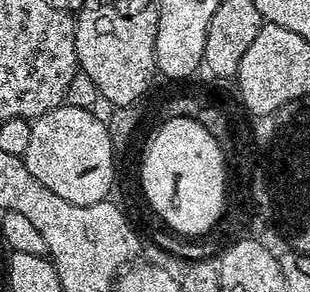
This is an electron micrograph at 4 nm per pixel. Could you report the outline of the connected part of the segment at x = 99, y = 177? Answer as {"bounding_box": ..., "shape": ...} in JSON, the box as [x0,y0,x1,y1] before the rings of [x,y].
{"bounding_box":[22,104,117,206],"shape":[[[61,104],[52,110],[47,110],[31,123],[32,131],[28,134],[28,143],[22,149],[22,157],[26,168],[54,196],[62,196],[70,204],[79,206],[89,206],[105,201],[112,190],[112,181],[116,178],[116,159],[117,155],[112,149],[111,138],[108,135],[108,128],[105,119],[95,118],[91,109],[82,106],[70,106]]]}

